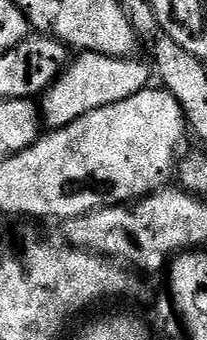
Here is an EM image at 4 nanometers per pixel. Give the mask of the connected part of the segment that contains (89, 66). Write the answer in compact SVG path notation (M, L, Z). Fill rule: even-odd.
M81 52L77 57L80 58L64 71L50 90L53 107L68 109L68 121L77 121L82 115L110 103L122 103L122 99L130 99L130 95L138 95L149 88L147 67L131 56L108 57L104 53Z

